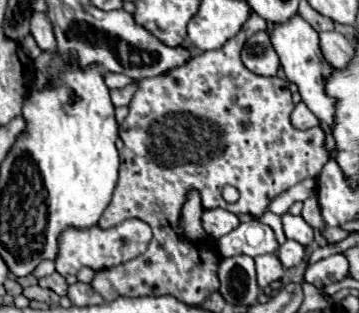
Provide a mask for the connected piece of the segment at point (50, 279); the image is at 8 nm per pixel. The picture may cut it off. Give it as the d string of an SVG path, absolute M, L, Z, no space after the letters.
M53 271L53 273L47 275L47 277L41 277L41 279L39 279L39 287L47 287L47 289L55 291L57 295L67 295L65 277L61 277L57 271Z

